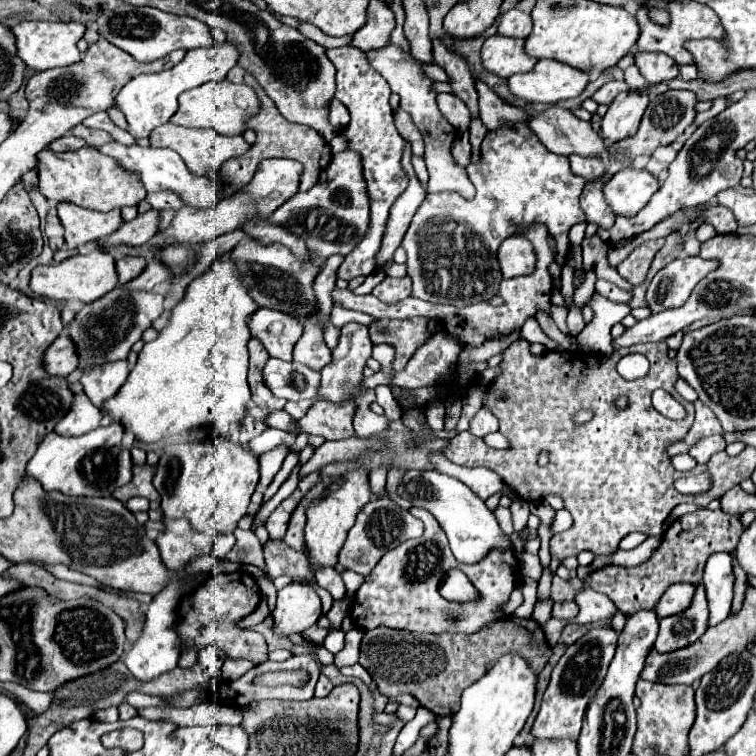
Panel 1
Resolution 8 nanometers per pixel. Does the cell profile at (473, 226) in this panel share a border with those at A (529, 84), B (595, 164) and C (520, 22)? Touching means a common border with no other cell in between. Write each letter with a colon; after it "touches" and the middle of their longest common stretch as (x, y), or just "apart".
A: apart
B: touches (573, 172)
C: apart

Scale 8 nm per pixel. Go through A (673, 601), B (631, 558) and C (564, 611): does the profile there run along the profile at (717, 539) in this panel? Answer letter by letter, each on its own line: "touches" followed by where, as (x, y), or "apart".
A: touches (669, 586)
B: touches (649, 558)
C: touches (563, 600)

